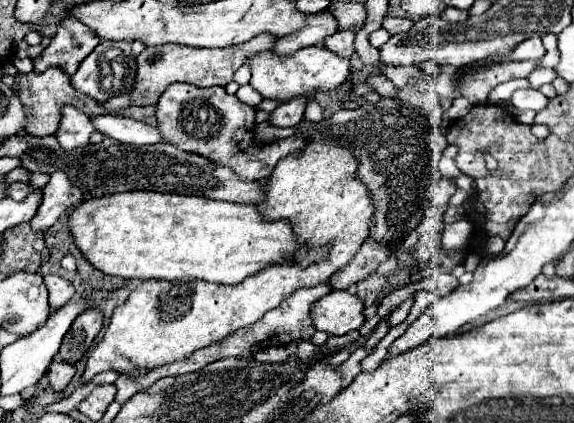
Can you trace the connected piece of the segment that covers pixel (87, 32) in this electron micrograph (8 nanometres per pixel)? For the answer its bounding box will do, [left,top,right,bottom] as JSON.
[34,16,100,76]

